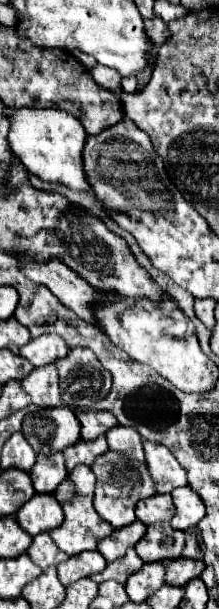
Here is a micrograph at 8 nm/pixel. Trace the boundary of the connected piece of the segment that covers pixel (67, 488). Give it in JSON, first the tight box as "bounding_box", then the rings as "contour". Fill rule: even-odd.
{"bounding_box":[55,480,73,504],"contour":[[[63,480],[55,492],[55,498],[61,502],[61,504],[67,504],[71,498],[73,498],[73,486],[69,480]]]}

